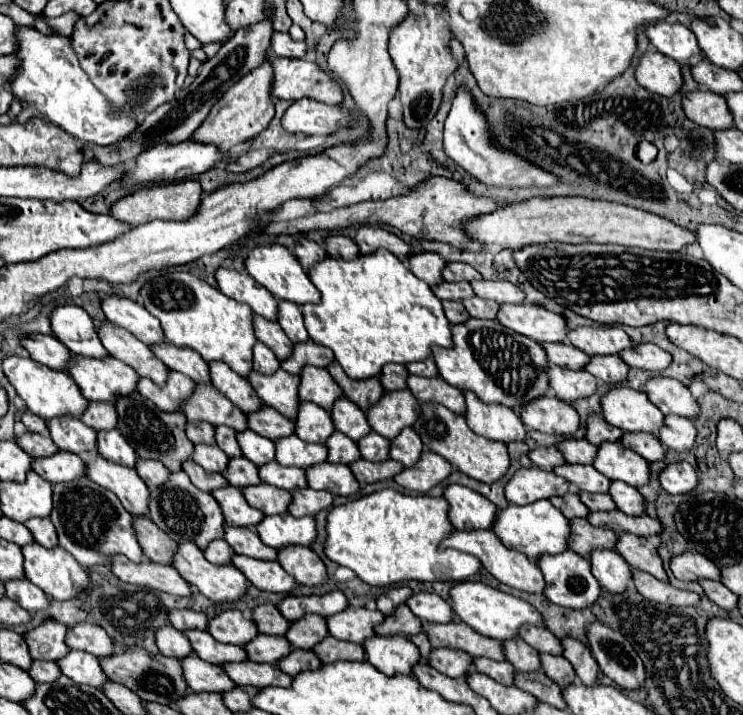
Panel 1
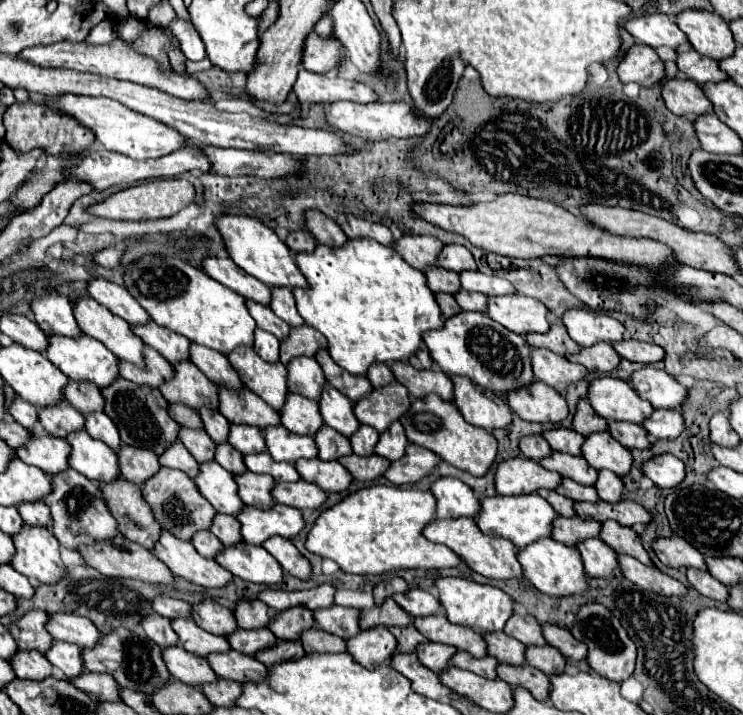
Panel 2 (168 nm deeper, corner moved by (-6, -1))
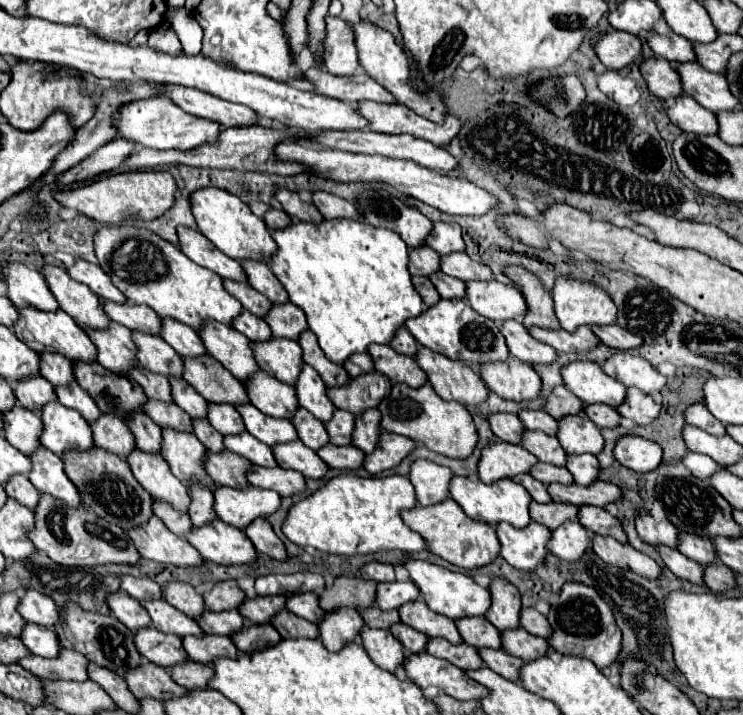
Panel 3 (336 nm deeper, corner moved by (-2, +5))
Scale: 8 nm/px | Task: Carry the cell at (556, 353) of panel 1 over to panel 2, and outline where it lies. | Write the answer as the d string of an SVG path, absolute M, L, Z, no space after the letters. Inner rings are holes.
M552 322L550 330L546 334L526 334L526 340L530 346L540 346L540 348L548 348L560 356L566 356L566 354L574 354L576 350L580 350L580 346L568 336L566 332L566 326L564 324L558 324L558 322Z

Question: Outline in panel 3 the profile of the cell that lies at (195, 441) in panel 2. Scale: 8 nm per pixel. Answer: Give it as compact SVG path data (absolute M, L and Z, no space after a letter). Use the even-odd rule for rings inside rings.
M148 400L144 404L144 414L148 414L160 428L176 428L180 432L192 434L192 418L176 404Z

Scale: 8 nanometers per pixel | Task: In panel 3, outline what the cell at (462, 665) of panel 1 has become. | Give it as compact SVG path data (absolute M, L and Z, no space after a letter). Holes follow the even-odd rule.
M396 624L390 628L390 632L404 644L404 650L408 654L420 654L420 652L426 652L426 644L430 638L426 638L424 634L412 630L410 626L406 624Z

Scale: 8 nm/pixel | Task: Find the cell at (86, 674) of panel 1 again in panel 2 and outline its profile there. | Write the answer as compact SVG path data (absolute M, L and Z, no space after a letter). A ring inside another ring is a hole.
M54 640L44 656L54 668L60 668L66 678L76 678L76 674L80 674L84 670L82 658L80 658L80 648L76 644Z

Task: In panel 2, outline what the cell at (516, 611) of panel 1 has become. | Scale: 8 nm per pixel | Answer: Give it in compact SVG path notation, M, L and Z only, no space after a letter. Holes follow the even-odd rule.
M454 576L438 578L434 582L434 586L438 588L438 600L446 610L446 618L452 624L468 626L468 628L472 628L474 632L480 632L480 634L502 630L506 620L514 612L514 602L502 590L498 590L494 586L484 586L484 584L476 584L472 580L454 578Z

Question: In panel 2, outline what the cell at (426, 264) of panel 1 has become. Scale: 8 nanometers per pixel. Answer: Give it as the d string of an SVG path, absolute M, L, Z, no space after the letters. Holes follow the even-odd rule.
M404 234L398 240L394 240L394 250L404 256L404 260L410 266L416 266L418 270L424 270L424 266L436 264L436 254L444 248L444 244L434 236L416 236L416 234Z

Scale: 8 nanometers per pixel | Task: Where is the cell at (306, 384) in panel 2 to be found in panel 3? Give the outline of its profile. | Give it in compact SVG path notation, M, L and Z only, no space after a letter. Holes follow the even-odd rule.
M272 338L268 342L252 342L252 348L256 362L264 372L282 380L284 384L296 384L296 376L300 376L300 368L304 366L302 348L298 342Z

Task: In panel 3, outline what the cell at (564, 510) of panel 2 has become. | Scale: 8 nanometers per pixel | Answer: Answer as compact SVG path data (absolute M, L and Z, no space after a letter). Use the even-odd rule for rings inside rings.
M520 474L520 476L516 476L514 478L516 482L520 482L528 492L530 492L530 496L536 500L536 502L552 502L552 498L550 498L550 494L548 494L548 488L542 484L542 482L538 482L536 478L532 478L530 474Z

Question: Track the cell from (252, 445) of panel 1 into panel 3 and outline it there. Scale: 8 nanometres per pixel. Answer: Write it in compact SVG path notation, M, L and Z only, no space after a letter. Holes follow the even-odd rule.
M210 404L208 422L224 436L238 436L246 430L244 422L240 420L240 412L230 404Z

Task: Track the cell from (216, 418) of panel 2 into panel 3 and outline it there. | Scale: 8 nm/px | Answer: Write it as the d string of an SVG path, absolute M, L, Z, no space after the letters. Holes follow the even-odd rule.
M170 378L170 384L172 384L172 398L184 412L188 412L194 420L208 418L208 402L186 380Z

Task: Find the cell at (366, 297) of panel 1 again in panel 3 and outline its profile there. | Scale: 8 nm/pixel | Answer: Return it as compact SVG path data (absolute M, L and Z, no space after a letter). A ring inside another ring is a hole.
M336 218L336 220L324 220L320 226L308 224L308 222L294 222L292 226L288 226L284 230L276 230L272 236L274 236L276 244L278 244L278 254L272 256L272 272L278 276L278 280L282 282L286 292L290 294L290 302L304 310L304 314L308 318L308 326L316 334L316 338L320 342L320 348L336 364L344 364L356 352L366 352L370 344L390 344L396 330L400 326L404 326L404 322L408 318L416 318L426 310L424 302L420 300L420 296L418 296L418 292L416 292L416 288L412 284L412 276L408 272L408 246L404 244L404 240L396 232L390 232L390 230L384 230L384 228L374 228L374 226L366 224L366 222L354 222L354 220Z

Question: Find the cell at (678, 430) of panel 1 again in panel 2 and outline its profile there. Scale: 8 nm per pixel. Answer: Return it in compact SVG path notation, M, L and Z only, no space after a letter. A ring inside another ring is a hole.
M654 410L642 426L648 430L652 440L678 438L680 430L684 430L684 418L680 412L674 410Z

